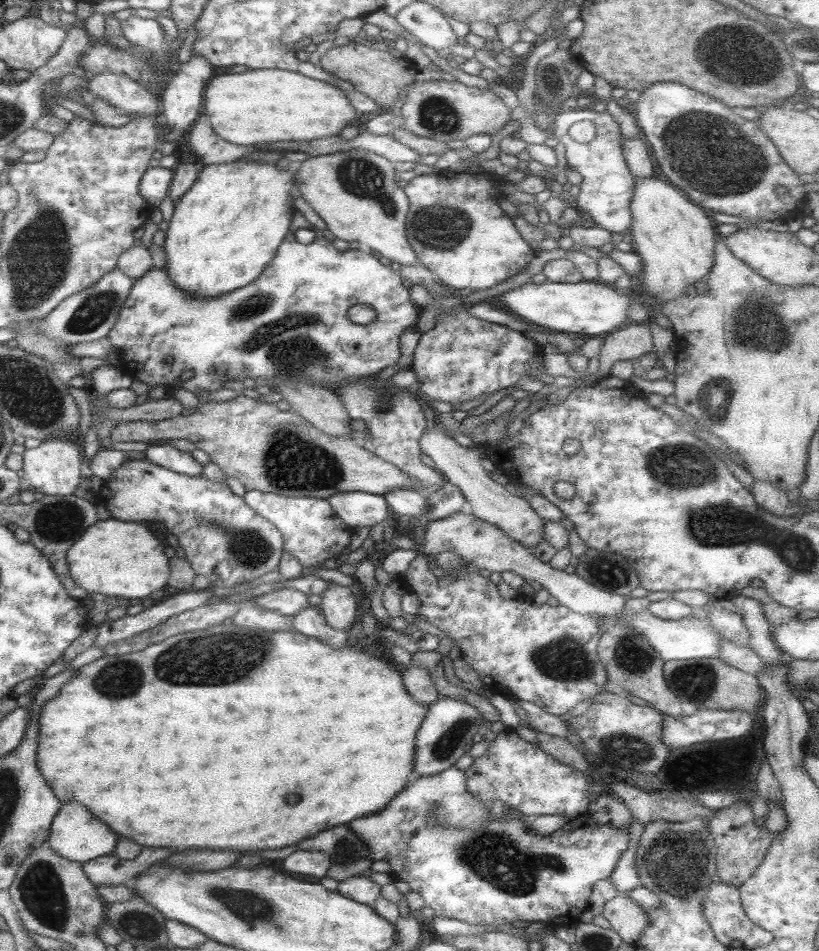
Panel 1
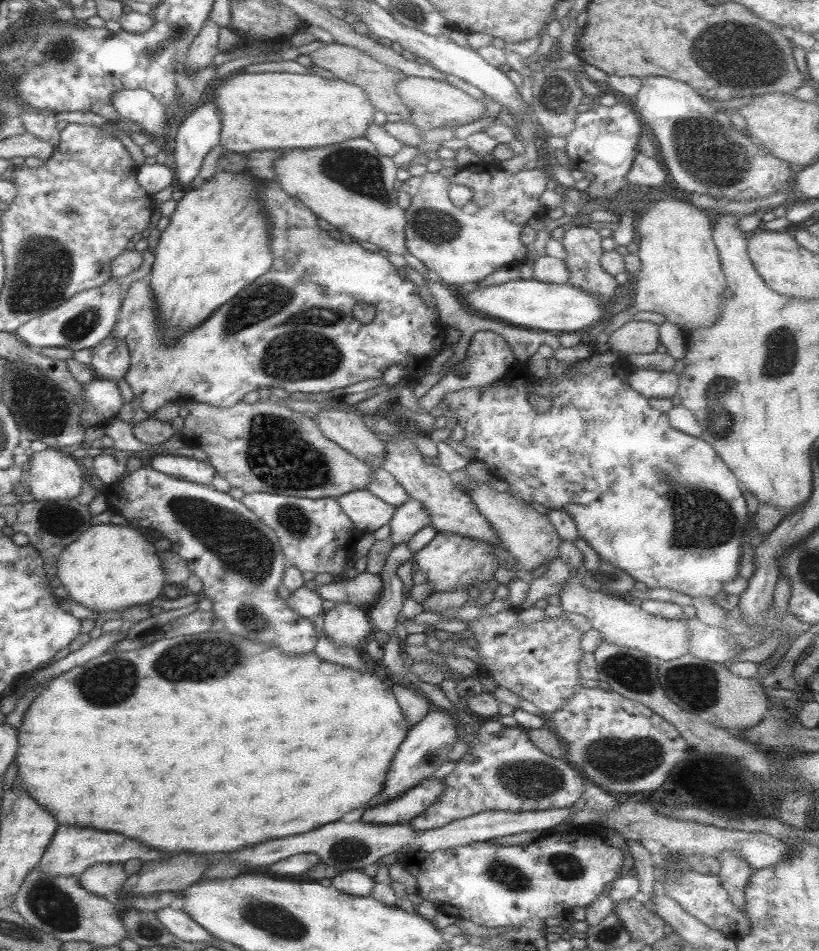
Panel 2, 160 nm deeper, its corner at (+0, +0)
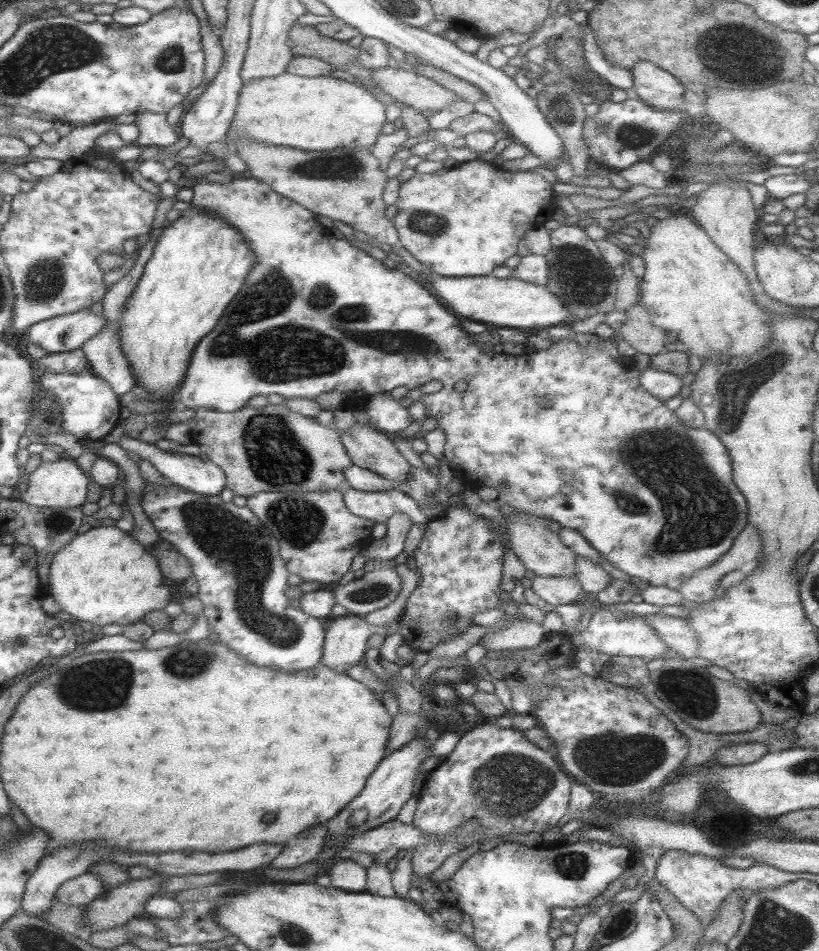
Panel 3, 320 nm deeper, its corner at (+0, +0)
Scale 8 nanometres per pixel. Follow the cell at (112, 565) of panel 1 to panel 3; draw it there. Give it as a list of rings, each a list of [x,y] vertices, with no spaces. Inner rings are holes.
[[[105,526],[75,535],[53,555],[43,593],[53,598],[61,612],[87,622],[95,631],[106,624],[135,624],[144,614],[161,611],[171,599],[162,581],[155,557],[144,546],[129,533]]]

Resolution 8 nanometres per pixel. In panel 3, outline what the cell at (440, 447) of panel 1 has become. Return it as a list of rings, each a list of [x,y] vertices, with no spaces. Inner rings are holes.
[[[510,512],[510,514],[502,514],[502,516],[507,525],[507,534],[509,534],[507,540],[510,544],[510,550],[517,555],[519,562],[527,571],[539,576],[576,578],[574,567],[576,554],[560,541],[557,534],[544,526],[544,522],[533,519],[533,516],[522,512]]]

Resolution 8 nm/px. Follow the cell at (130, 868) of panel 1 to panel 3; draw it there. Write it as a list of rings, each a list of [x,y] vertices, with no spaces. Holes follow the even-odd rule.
[[[84,873],[59,885],[59,888],[54,892],[54,898],[63,904],[81,906],[97,899],[104,893],[104,886],[100,883],[97,875]]]

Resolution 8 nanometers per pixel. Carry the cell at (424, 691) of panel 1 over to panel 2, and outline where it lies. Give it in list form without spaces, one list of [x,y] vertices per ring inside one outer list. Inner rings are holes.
[[[395,684],[392,685],[391,691],[402,710],[403,721],[409,724],[409,728],[413,727],[413,724],[419,723],[428,713],[429,700],[413,685]]]

